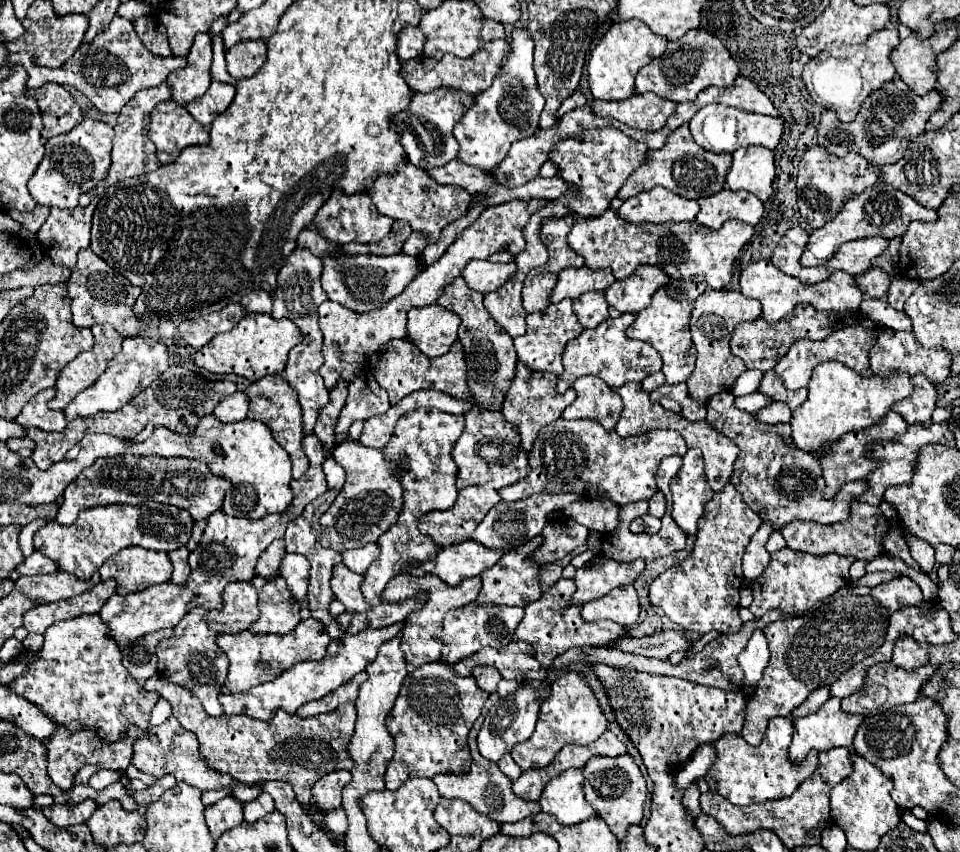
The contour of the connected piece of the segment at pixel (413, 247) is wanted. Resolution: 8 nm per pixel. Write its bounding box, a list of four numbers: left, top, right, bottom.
[404,231,428,255]

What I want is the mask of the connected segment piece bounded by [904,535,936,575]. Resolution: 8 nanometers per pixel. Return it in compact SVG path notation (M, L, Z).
M904 535L906 537L906 543L908 543L908 547L910 547L910 553L912 553L912 557L920 557L920 561L926 561L926 565L922 567L922 571L926 573L926 575L930 575L930 571L932 571L932 567L934 567L934 549L926 543L926 541L922 541L922 539L916 539L916 537L912 537L912 535Z

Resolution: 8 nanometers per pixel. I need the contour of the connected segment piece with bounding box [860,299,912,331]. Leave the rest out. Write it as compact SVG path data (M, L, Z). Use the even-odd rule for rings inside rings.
M864 299L864 303L860 305L860 311L864 317L872 319L874 323L880 323L880 325L896 329L896 331L904 331L904 329L912 327L908 317L902 311L892 309L886 299Z

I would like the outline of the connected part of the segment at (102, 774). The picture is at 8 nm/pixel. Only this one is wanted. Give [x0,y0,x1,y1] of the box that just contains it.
[88,769,122,791]

